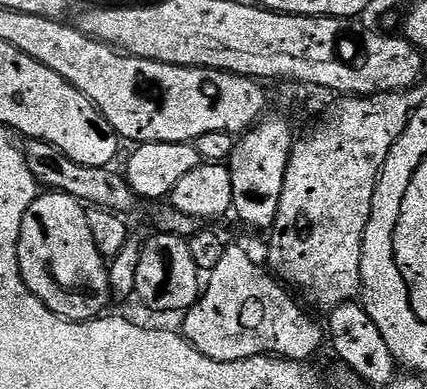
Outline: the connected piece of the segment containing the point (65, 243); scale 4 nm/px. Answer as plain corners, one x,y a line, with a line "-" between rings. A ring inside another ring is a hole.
45,190
35,202
31,202
19,234
19,270
27,290
31,290
31,294
35,294
35,298
39,298
47,310
63,320
96,320
108,309
105,307
111,301
109,265
107,258
99,254
95,238
91,238
91,226
87,226
88,217
86,205
74,196
66,192

